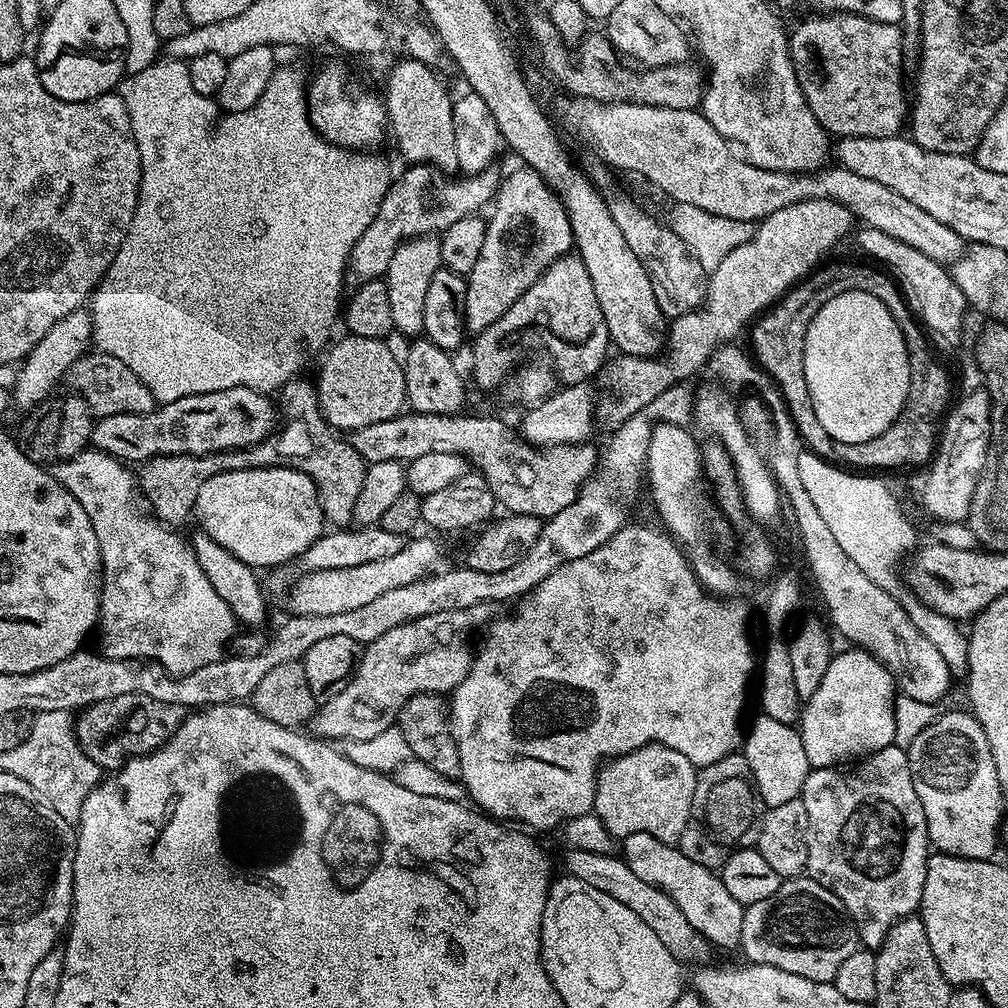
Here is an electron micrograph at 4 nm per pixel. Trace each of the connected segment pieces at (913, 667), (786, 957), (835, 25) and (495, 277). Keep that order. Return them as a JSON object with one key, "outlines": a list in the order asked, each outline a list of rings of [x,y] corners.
{"outlines":[[[[728,342],[712,353],[710,368],[713,368],[729,389],[749,392],[760,404],[739,405],[740,421],[754,450],[764,459],[764,465],[772,473],[780,488],[786,505],[794,510],[795,535],[800,535],[800,548],[804,551],[804,560],[812,571],[812,580],[824,599],[824,608],[832,619],[831,627],[841,632],[849,645],[862,648],[875,656],[892,675],[895,687],[900,688],[905,697],[916,702],[939,705],[940,695],[954,680],[954,674],[948,668],[946,658],[935,648],[934,642],[926,639],[926,634],[914,626],[907,609],[899,604],[887,591],[885,585],[874,582],[852,561],[838,546],[834,534],[826,527],[818,506],[810,499],[806,486],[802,486],[802,477],[798,474],[798,454],[802,443],[796,432],[791,414],[784,404],[783,394],[753,357],[743,352],[737,345]]],[[[801,874],[785,879],[780,888],[770,894],[770,898],[762,898],[762,902],[754,902],[745,907],[739,951],[745,952],[748,955],[745,957],[753,964],[774,966],[778,970],[786,970],[786,974],[810,978],[810,982],[815,984],[830,984],[835,981],[842,961],[858,951],[858,933],[856,923],[844,903],[809,875]]],[[[833,12],[831,14],[812,14],[809,20],[804,20],[796,29],[791,29],[788,42],[788,51],[792,54],[792,65],[796,71],[798,82],[802,86],[802,94],[818,122],[822,125],[825,132],[833,137],[841,138],[846,136],[857,136],[858,138],[890,138],[899,136],[902,127],[906,124],[906,117],[910,112],[909,97],[904,97],[904,33],[899,24],[887,24],[886,22],[874,22],[865,16],[859,16],[853,12]]],[[[519,166],[512,173],[505,175],[500,182],[500,189],[496,192],[496,199],[491,205],[492,217],[487,217],[485,241],[482,244],[478,262],[474,264],[472,272],[466,276],[468,290],[466,292],[466,328],[469,333],[479,334],[488,329],[538,278],[557,260],[559,256],[567,256],[573,251],[572,231],[570,230],[570,218],[562,206],[552,187],[527,166]]]]}

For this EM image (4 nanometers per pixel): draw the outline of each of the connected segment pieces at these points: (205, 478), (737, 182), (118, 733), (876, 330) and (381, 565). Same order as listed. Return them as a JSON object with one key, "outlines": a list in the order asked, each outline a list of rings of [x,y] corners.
{"outlines":[[[[304,379],[287,380],[284,387],[279,389],[278,412],[288,421],[285,424],[283,421],[276,431],[262,442],[233,452],[215,452],[205,456],[155,456],[153,460],[143,461],[141,468],[144,469],[138,472],[138,484],[142,489],[142,496],[147,507],[154,513],[156,519],[165,526],[181,526],[180,524],[187,522],[188,516],[190,520],[196,510],[198,493],[202,491],[203,484],[210,482],[210,478],[214,478],[214,474],[251,468],[293,468],[306,474],[314,482],[320,495],[320,505],[324,508],[325,521],[337,529],[347,529],[353,523],[352,515],[358,502],[358,494],[362,494],[362,486],[366,482],[368,464],[362,458],[362,454],[358,454],[358,450],[350,446],[348,439],[324,419],[320,411],[317,385],[313,381],[311,384],[310,381]]],[[[572,98],[569,101],[567,118],[582,135],[592,140],[598,148],[596,150],[600,158],[614,170],[621,168],[624,172],[637,172],[638,175],[645,176],[658,191],[669,196],[669,201],[690,203],[691,206],[698,206],[701,210],[722,215],[724,218],[760,222],[764,217],[774,214],[774,210],[782,210],[782,206],[790,206],[794,202],[810,198],[826,198],[836,200],[849,208],[853,217],[857,221],[864,220],[860,222],[867,227],[882,230],[884,234],[890,234],[892,238],[898,238],[908,246],[922,250],[922,254],[938,261],[939,264],[951,266],[966,251],[966,241],[954,230],[938,222],[914,202],[910,202],[902,194],[882,185],[881,182],[871,181],[870,178],[854,174],[841,166],[825,167],[811,174],[775,172],[754,166],[749,160],[737,155],[733,145],[729,144],[722,134],[718,134],[714,126],[710,126],[703,111],[670,110],[662,106],[645,104],[603,104],[600,100],[587,98]]],[[[144,694],[119,695],[83,709],[75,723],[76,737],[95,764],[103,771],[115,772],[125,760],[145,756],[163,747],[179,731],[185,719],[185,709],[170,702],[161,702]]],[[[868,293],[838,294],[821,306],[805,334],[805,374],[811,401],[825,437],[836,444],[857,444],[878,438],[908,402],[910,358],[898,322],[883,302]]],[[[409,539],[403,550],[391,558],[378,558],[378,562],[362,562],[362,566],[304,572],[301,580],[293,586],[292,593],[288,596],[288,604],[292,607],[291,611],[298,616],[342,614],[345,610],[366,606],[381,594],[398,590],[398,586],[410,586],[410,582],[423,579],[435,569],[432,567],[439,560],[440,548],[434,541]]]]}

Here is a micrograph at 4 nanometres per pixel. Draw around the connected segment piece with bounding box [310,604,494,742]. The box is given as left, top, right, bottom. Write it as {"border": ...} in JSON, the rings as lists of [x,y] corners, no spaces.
{"border":[[[479,604],[478,606],[470,606],[466,610],[450,610],[442,614],[426,614],[426,618],[418,618],[406,622],[402,626],[394,626],[394,630],[386,630],[386,634],[382,634],[382,638],[374,638],[374,642],[370,642],[361,651],[360,659],[356,665],[356,677],[346,686],[346,690],[342,690],[338,694],[334,694],[334,698],[323,701],[317,707],[311,721],[310,728],[319,739],[325,742],[347,742],[349,740],[365,740],[366,738],[378,738],[378,734],[382,734],[386,729],[393,727],[397,723],[400,711],[405,702],[412,696],[418,695],[419,692],[431,692],[433,694],[450,694],[453,689],[457,688],[462,682],[462,678],[466,678],[468,669],[472,667],[472,657],[474,655],[474,644],[472,648],[472,631],[475,628],[483,629],[485,625],[493,619],[493,605]]]}

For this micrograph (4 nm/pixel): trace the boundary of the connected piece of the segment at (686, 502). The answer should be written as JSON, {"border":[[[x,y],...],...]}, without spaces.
{"border":[[[653,423],[652,441],[648,447],[646,486],[652,490],[652,504],[664,522],[663,527],[690,553],[690,563],[705,592],[717,598],[737,595],[742,576],[735,567],[723,564],[712,553],[707,542],[712,530],[711,508],[714,508],[703,480],[702,450],[687,427],[679,424]]]}

